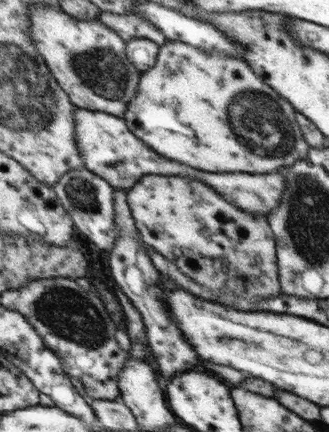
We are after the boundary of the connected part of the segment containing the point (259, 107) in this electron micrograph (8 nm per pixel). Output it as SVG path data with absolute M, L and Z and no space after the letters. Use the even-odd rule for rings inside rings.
M165 41L164 45L159 46L154 65L140 73L136 94L122 119L138 140L168 160L204 172L268 175L302 160L309 152L293 105L270 88L242 59L204 51L182 41Z

